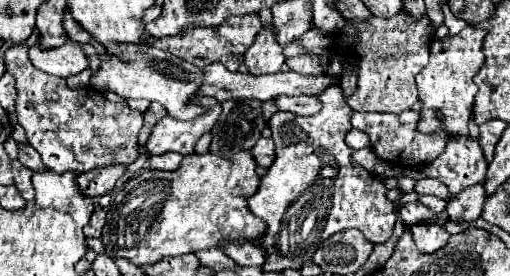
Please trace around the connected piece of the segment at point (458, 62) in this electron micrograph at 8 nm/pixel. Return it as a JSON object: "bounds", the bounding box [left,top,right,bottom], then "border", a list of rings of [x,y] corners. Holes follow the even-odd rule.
{"bounds":[416,24,486,136],"border":[[[468,24],[460,34],[434,40],[430,46],[430,62],[422,68],[422,72],[416,76],[420,100],[422,100],[422,120],[418,122],[420,132],[434,134],[440,128],[444,128],[450,136],[466,136],[468,134],[468,122],[472,114],[472,104],[476,96],[476,82],[474,76],[484,64],[484,52],[482,52],[482,40],[486,36],[486,30],[476,28]],[[436,110],[442,112],[444,120],[436,120]]]}

